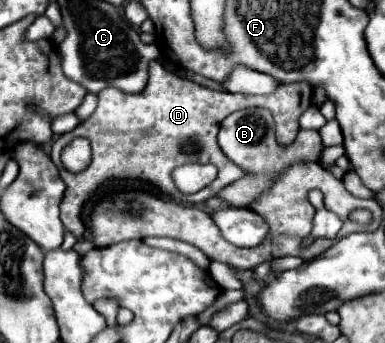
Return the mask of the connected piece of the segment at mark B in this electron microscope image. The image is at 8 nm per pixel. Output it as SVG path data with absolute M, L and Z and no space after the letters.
M247 108L227 116L221 122L219 146L225 152L225 156L233 160L237 166L241 166L245 172L245 190L221 190L217 194L219 198L227 198L235 208L249 208L255 202L255 198L261 196L283 170L297 162L317 162L323 152L321 136L315 130L301 130L293 144L279 146L275 140L273 116L265 108Z

